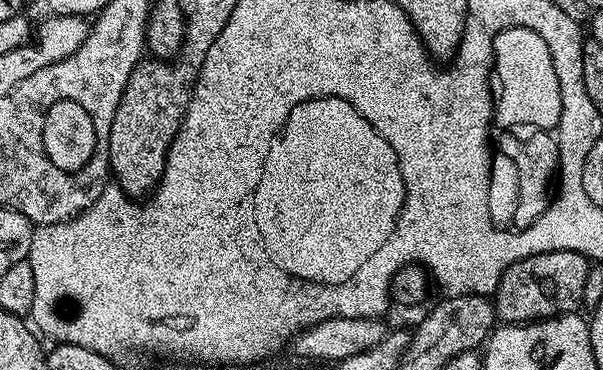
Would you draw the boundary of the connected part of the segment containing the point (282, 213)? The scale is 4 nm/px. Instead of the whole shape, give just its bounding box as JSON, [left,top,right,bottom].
[256,95,403,281]

